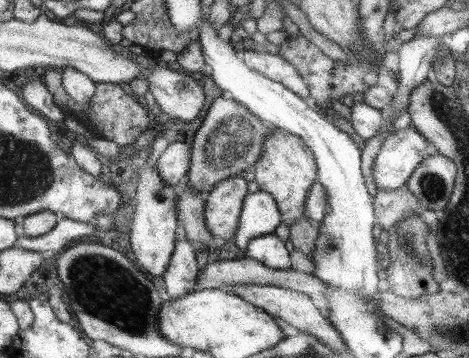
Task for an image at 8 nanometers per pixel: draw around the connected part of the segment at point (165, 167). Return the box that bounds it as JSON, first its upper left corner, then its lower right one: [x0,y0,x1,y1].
[157,142,190,187]

